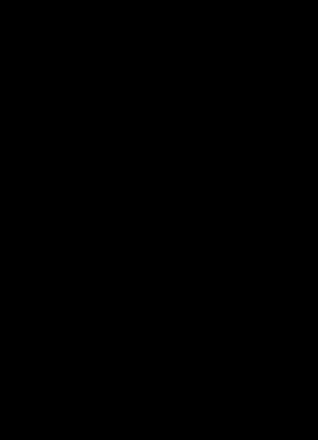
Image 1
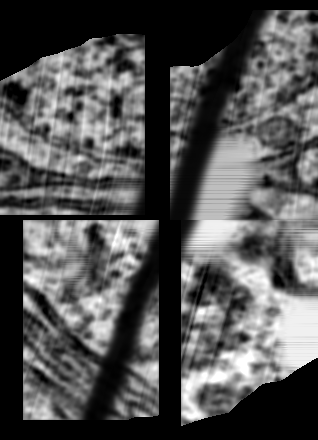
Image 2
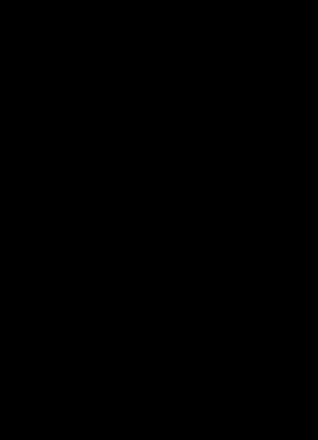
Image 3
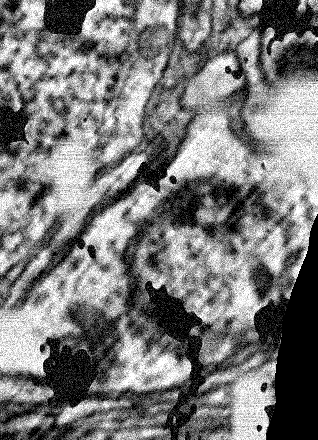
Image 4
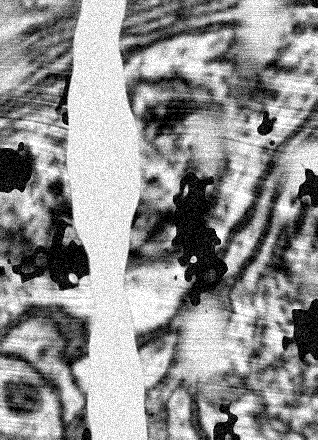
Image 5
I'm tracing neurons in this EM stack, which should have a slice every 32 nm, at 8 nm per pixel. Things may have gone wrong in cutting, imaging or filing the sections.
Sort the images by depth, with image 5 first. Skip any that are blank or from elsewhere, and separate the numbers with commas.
5, 4, 2

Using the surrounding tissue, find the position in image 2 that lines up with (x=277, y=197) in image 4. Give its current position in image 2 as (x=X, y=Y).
(x=261, y=320)

